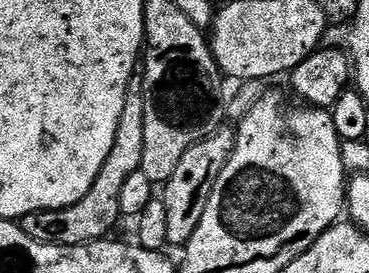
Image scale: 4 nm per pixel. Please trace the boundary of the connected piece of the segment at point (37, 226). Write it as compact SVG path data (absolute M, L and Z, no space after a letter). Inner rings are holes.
M140 83L129 86L129 93L123 106L123 118L119 118L119 130L115 134L115 146L111 154L107 154L107 162L103 162L103 170L99 170L99 178L75 202L75 206L61 208L58 212L36 212L27 214L19 221L23 234L27 238L35 238L35 242L44 244L86 244L92 240L104 240L122 219L119 210L119 190L123 190L123 182L141 167L143 146L145 145L145 100L141 97Z

